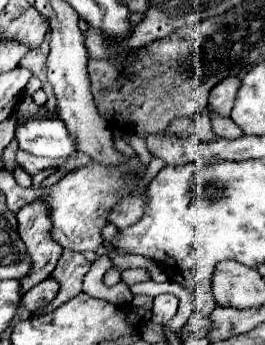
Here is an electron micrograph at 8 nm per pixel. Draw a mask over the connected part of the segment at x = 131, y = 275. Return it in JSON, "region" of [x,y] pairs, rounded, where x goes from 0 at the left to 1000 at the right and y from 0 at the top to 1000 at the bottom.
{"region":[[[491,777],[491,783],[460,788],[460,812],[475,823],[551,817],[551,812],[566,812],[566,794],[551,783],[536,783],[536,777]]]}

